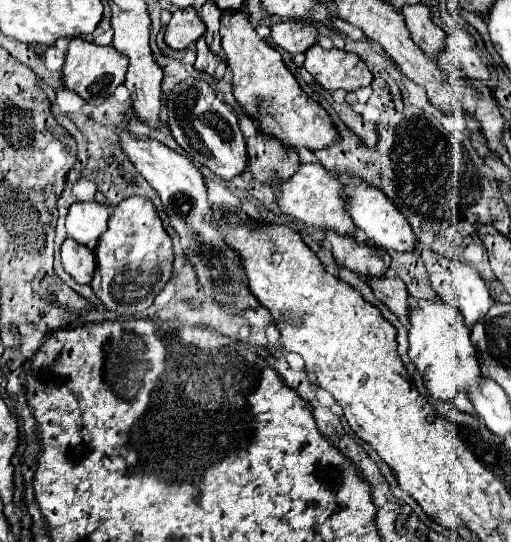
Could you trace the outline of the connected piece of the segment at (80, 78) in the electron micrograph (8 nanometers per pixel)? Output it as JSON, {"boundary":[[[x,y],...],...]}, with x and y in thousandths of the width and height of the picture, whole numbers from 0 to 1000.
{"boundary":[[[143,70],[135,77],[131,107],[123,118],[127,162],[151,170],[166,188],[213,181],[233,155],[241,155],[249,133],[249,107],[237,103],[221,85],[194,85],[162,70]]]}

